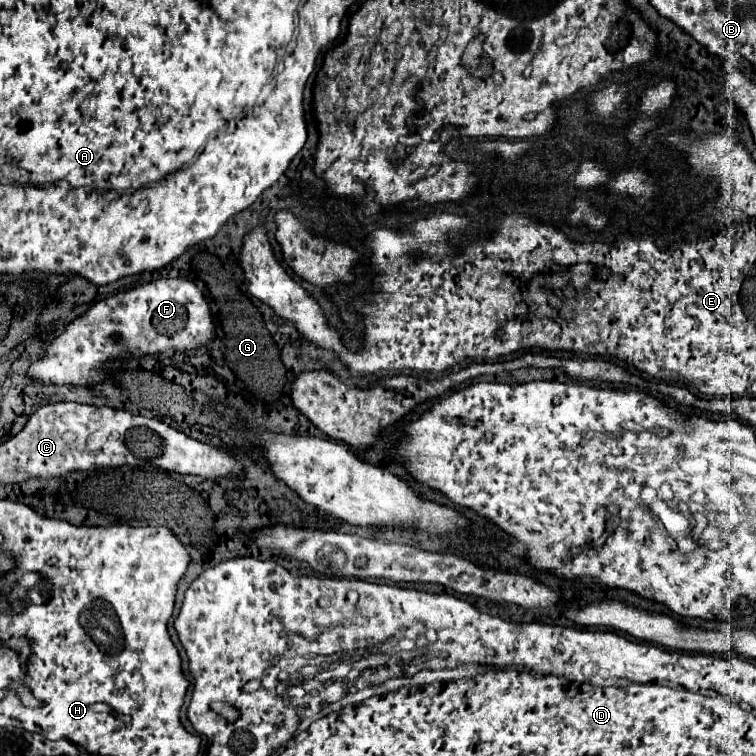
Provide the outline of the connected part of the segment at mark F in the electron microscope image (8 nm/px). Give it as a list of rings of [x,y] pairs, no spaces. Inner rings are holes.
[[[158,278],[151,282],[145,282],[131,287],[116,296],[104,298],[96,302],[84,316],[76,318],[74,322],[64,326],[64,332],[52,340],[42,360],[34,362],[28,368],[28,378],[34,378],[42,384],[82,384],[90,386],[96,382],[104,382],[108,378],[104,364],[106,360],[116,360],[124,354],[130,356],[144,356],[144,354],[160,354],[166,350],[184,352],[190,348],[198,348],[214,338],[214,324],[210,306],[204,300],[202,292],[196,288],[192,280],[186,278]],[[112,336],[120,336],[116,342]]]

